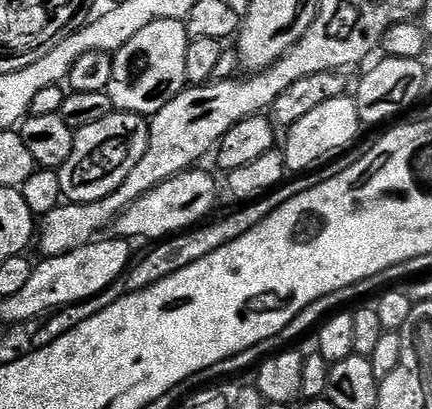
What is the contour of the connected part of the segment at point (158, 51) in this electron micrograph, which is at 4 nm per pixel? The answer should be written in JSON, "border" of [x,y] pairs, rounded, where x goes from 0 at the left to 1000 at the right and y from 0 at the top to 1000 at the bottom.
{"border":[[[359,44],[336,59],[315,83],[303,86],[280,120],[262,132],[262,196],[252,196],[245,227],[257,237],[257,257],[289,279],[354,284],[391,254],[433,210],[428,186],[428,127],[438,127],[442,90],[433,86],[431,51],[412,44]]]}

